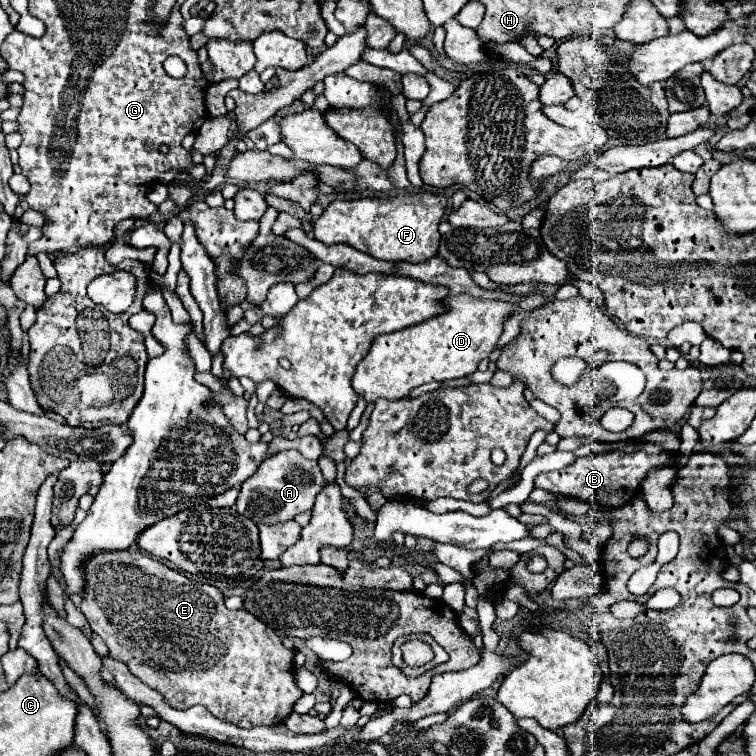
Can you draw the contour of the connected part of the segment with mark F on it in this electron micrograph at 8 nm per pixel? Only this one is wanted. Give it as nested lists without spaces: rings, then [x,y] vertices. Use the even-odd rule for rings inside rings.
[[[400,194],[398,206],[392,208],[388,198],[358,198],[358,200],[334,200],[326,212],[314,222],[314,238],[324,244],[348,244],[364,254],[370,254],[376,260],[392,260],[392,262],[424,262],[438,252],[440,232],[438,224],[442,222],[446,208],[446,198],[440,194]]]

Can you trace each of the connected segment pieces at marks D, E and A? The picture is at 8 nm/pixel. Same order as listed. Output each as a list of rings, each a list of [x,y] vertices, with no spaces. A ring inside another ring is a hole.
[[[468,294],[450,296],[446,306],[450,310],[420,322],[420,326],[408,326],[400,332],[382,334],[372,342],[370,352],[360,362],[352,378],[352,388],[366,402],[376,402],[378,398],[401,399],[402,388],[406,398],[410,390],[426,382],[444,382],[474,374],[480,360],[488,358],[494,350],[506,318],[516,310],[516,304],[512,302],[480,300]]]
[[[132,550],[92,556],[86,562],[84,578],[86,592],[80,610],[92,632],[106,642],[110,658],[124,662],[136,678],[156,688],[170,706],[186,710],[194,704],[202,704],[212,716],[224,722],[236,724],[238,728],[254,728],[282,724],[296,700],[304,694],[294,682],[292,660],[298,650],[284,648],[280,636],[250,612],[228,610],[216,586],[194,582],[160,560]]]
[[[286,450],[274,456],[268,456],[254,476],[250,476],[240,490],[236,500],[238,514],[250,518],[256,524],[280,524],[294,520],[296,514],[312,510],[316,496],[326,486],[322,472],[316,462],[304,458],[298,450]]]

